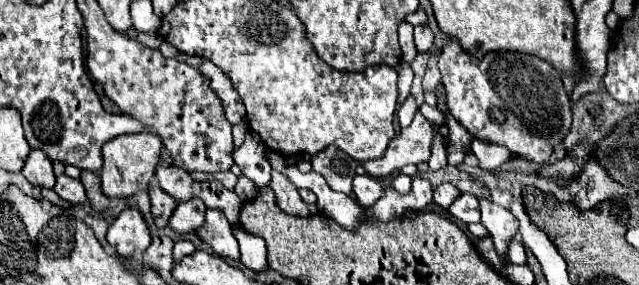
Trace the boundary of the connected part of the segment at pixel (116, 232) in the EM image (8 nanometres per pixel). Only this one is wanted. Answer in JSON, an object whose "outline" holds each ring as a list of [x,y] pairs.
{"outline":[[[125,209],[109,227],[107,243],[115,247],[119,257],[129,259],[135,249],[145,251],[151,245],[151,235],[139,209]]]}

